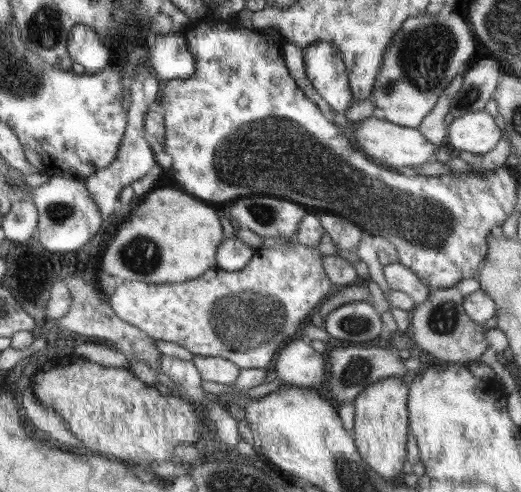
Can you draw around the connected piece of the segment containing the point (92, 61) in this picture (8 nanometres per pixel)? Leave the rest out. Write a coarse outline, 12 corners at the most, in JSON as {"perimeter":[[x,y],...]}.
{"perimeter":[[78,24],[67,36],[67,52],[86,74],[110,61],[96,30]]}

